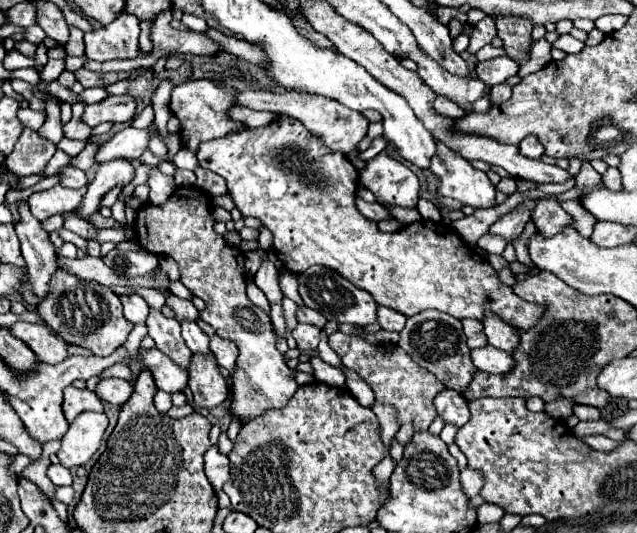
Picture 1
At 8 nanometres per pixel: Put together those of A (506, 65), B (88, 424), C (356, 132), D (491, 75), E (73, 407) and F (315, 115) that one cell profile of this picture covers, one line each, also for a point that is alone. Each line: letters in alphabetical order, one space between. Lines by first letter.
A D
B
C F
E

